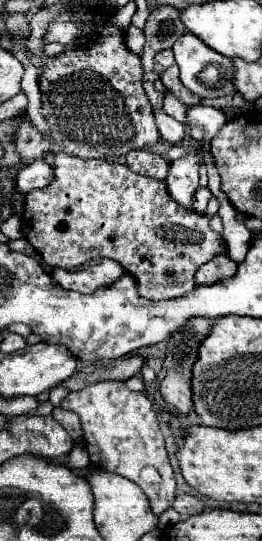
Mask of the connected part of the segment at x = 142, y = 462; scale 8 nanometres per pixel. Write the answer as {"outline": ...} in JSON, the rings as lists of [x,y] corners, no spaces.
{"outline":[[[106,380],[92,384],[80,392],[70,392],[62,400],[60,408],[78,414],[92,464],[136,482],[148,496],[150,508],[156,516],[172,506],[176,480],[164,448],[158,416],[152,410],[150,400],[142,392],[130,392],[124,382]]]}

